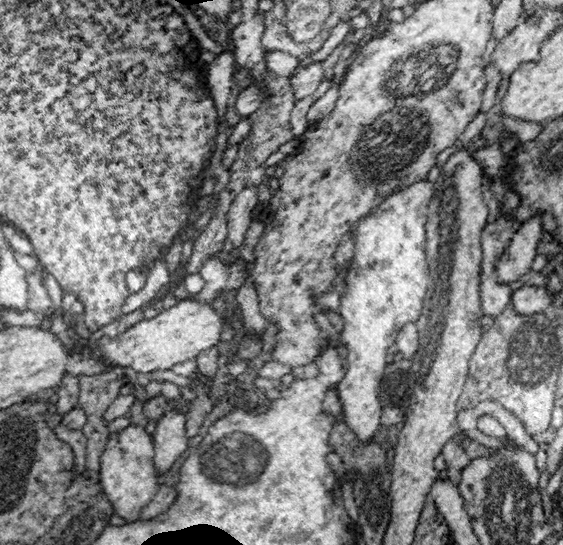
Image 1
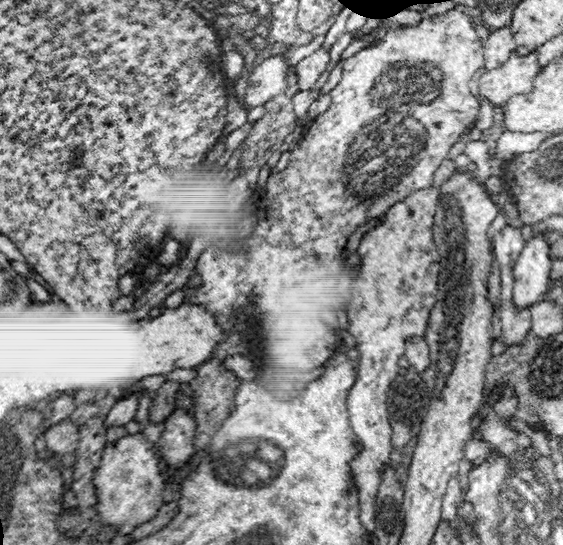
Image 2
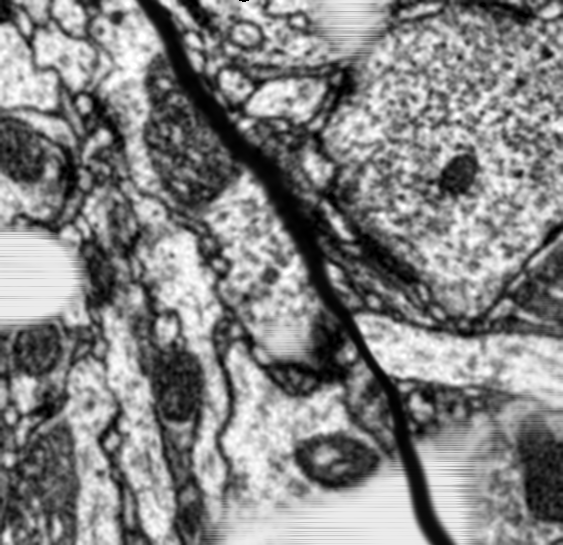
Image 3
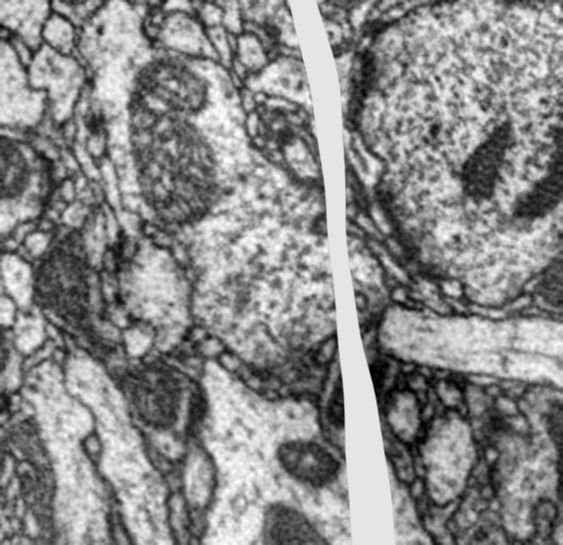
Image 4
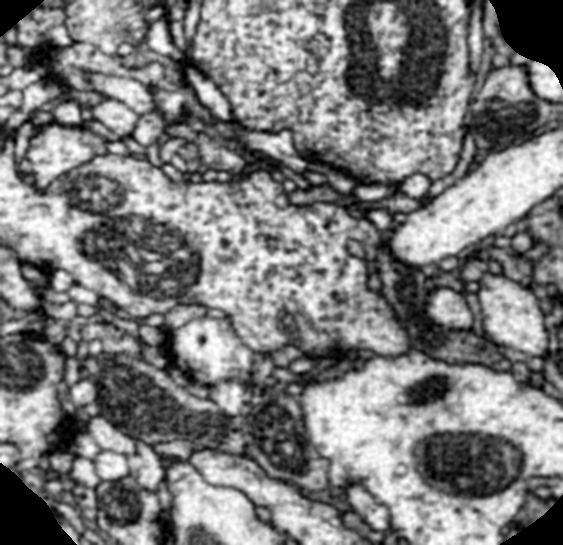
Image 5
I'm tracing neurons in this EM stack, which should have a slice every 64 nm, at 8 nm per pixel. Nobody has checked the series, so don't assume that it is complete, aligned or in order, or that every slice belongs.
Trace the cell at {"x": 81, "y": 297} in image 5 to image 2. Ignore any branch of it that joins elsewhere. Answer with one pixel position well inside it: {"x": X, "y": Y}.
{"x": 398, "y": 276}

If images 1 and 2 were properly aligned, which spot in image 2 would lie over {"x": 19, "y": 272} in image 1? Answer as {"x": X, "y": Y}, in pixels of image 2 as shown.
{"x": 5, "y": 273}

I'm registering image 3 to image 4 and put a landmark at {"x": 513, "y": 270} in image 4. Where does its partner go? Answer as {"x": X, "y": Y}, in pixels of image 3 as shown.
{"x": 486, "y": 277}

